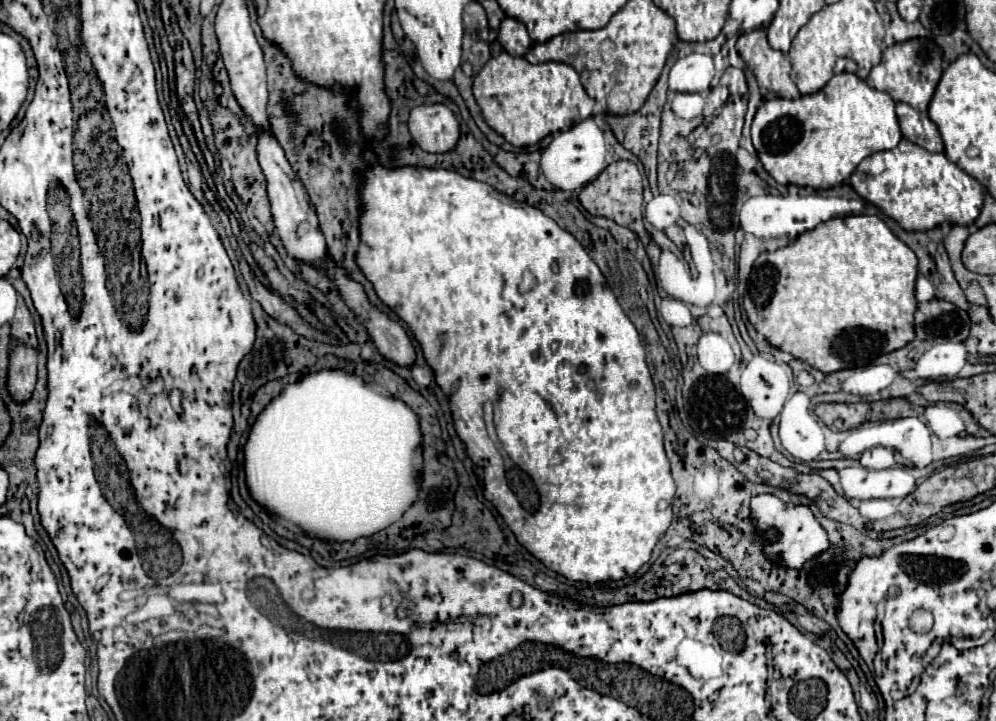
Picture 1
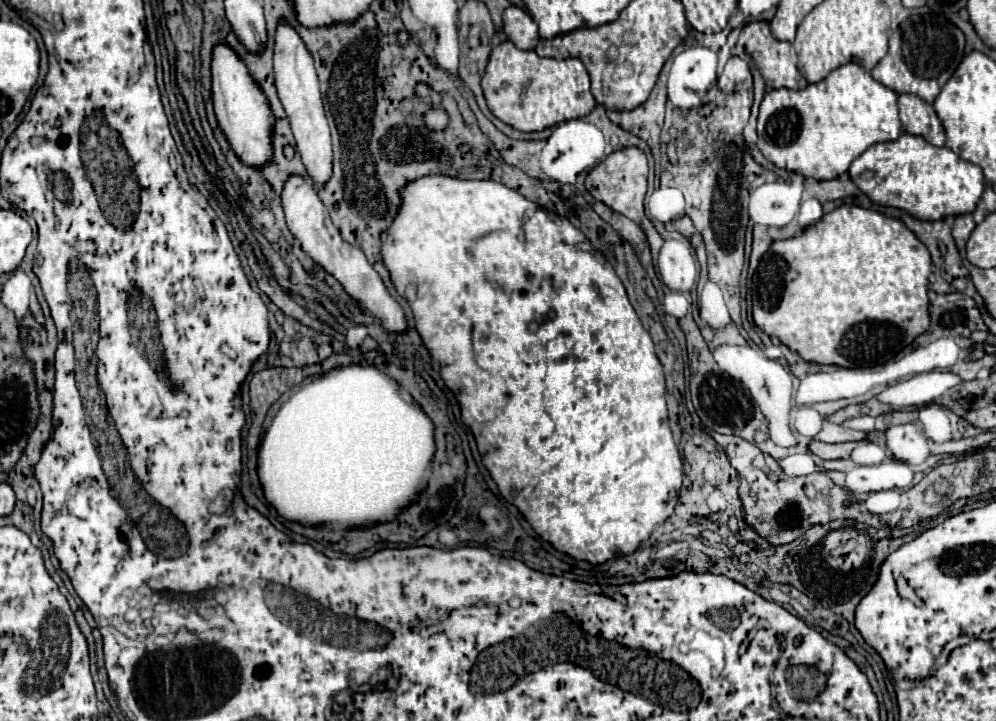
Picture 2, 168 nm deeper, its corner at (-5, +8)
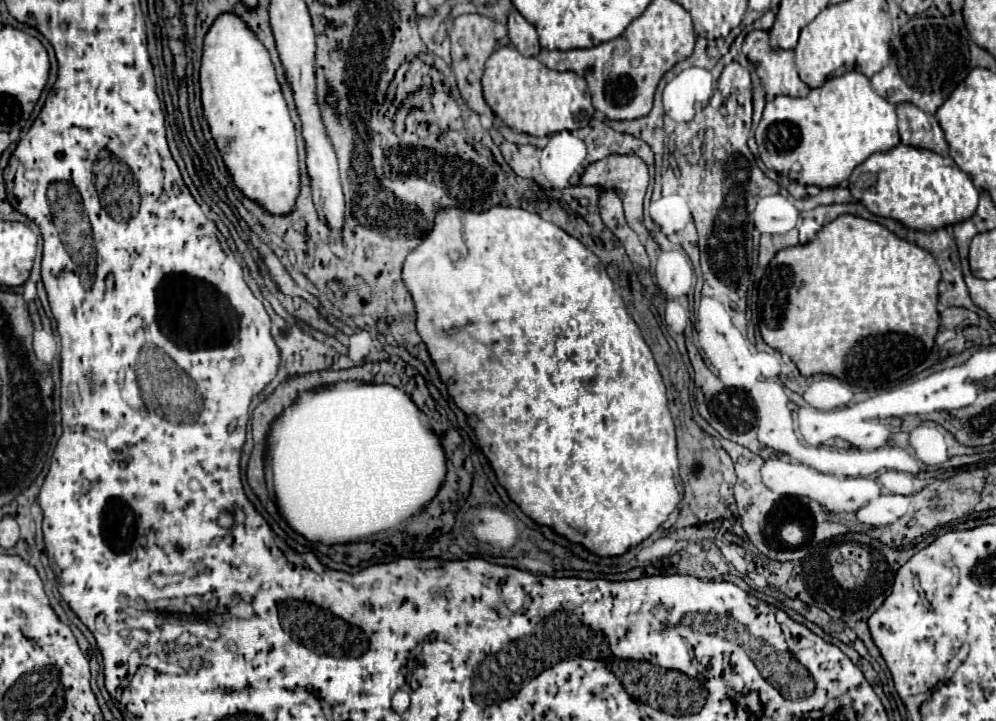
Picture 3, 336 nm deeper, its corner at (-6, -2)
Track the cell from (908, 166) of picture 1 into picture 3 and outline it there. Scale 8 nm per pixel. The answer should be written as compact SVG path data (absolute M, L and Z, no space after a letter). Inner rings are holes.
M898 144L888 152L872 154L850 176L850 192L872 214L900 220L912 230L938 230L968 220L978 206L978 188L950 156Z

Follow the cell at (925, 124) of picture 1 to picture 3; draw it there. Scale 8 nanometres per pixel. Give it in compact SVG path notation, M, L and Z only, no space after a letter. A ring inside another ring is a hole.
M904 102L898 104L898 130L902 144L928 148L942 156L949 155L949 146L944 132L933 115Z

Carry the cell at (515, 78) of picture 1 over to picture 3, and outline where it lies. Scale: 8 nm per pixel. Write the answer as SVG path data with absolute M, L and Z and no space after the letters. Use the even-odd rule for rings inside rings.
M504 46L496 50L482 76L484 100L502 122L530 136L548 136L562 130L578 130L586 126L594 114L588 84L576 72L558 72L540 64L536 58L522 56L516 48Z

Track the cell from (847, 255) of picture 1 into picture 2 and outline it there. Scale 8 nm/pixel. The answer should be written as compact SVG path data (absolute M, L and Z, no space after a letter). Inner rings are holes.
M839 206L833 212L825 214L817 224L811 224L805 228L801 236L777 240L771 244L771 248L765 252L765 256L759 262L759 268L753 276L753 320L757 328L761 328L767 336L779 338L781 344L797 352L805 362L815 364L837 364L843 368L869 368L889 362L893 356L897 356L903 348L907 348L919 334L923 334L929 328L929 276L931 276L931 256L927 252L927 246L901 222L895 218L889 218L881 212L867 210L861 206Z

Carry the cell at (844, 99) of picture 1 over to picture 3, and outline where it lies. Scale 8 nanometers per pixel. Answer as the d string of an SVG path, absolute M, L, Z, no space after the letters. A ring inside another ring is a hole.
M848 72L838 78L830 78L824 86L814 88L806 98L780 96L766 102L762 120L756 128L756 144L760 160L766 168L776 170L778 174L784 174L804 186L814 184L818 188L834 188L848 180L852 170L866 162L874 152L886 152L900 144L896 106L886 98L880 98L864 74Z

